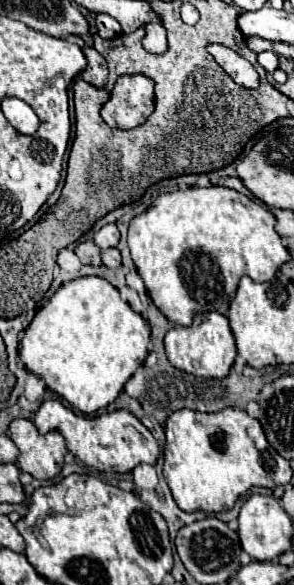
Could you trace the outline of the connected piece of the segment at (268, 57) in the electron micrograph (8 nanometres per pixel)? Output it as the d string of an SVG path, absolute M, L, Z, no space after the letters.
M272 50L260 52L260 54L258 54L258 62L266 68L266 72L274 72L274 70L278 68L278 54L272 52Z

